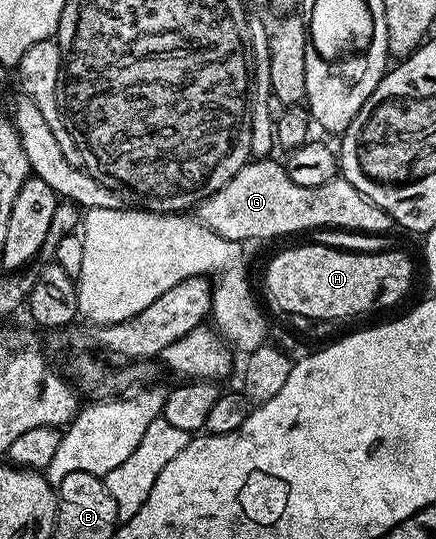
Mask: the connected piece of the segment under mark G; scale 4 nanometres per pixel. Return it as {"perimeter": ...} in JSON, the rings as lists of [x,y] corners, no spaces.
{"perimeter":[[[275,159],[252,160],[221,191],[209,195],[197,207],[198,220],[225,240],[240,243],[258,237],[283,237],[306,229],[352,229],[355,233],[383,233],[392,228],[390,215],[377,207],[357,187],[336,179],[321,187],[301,187],[289,179],[286,168]]]}

